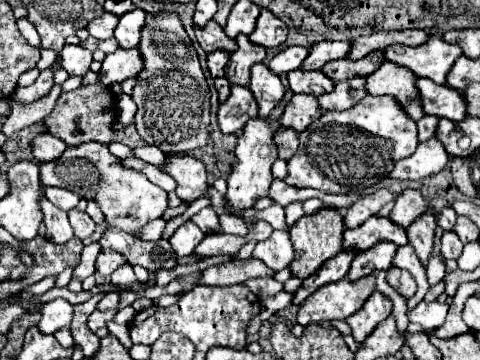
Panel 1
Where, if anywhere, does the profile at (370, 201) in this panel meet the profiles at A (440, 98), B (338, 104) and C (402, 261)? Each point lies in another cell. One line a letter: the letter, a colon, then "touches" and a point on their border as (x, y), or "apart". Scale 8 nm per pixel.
A: apart
B: apart
C: apart

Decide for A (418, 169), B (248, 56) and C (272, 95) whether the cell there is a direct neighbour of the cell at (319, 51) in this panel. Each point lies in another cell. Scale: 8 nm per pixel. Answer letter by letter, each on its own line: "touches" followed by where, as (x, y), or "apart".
A: apart
B: apart
C: apart

